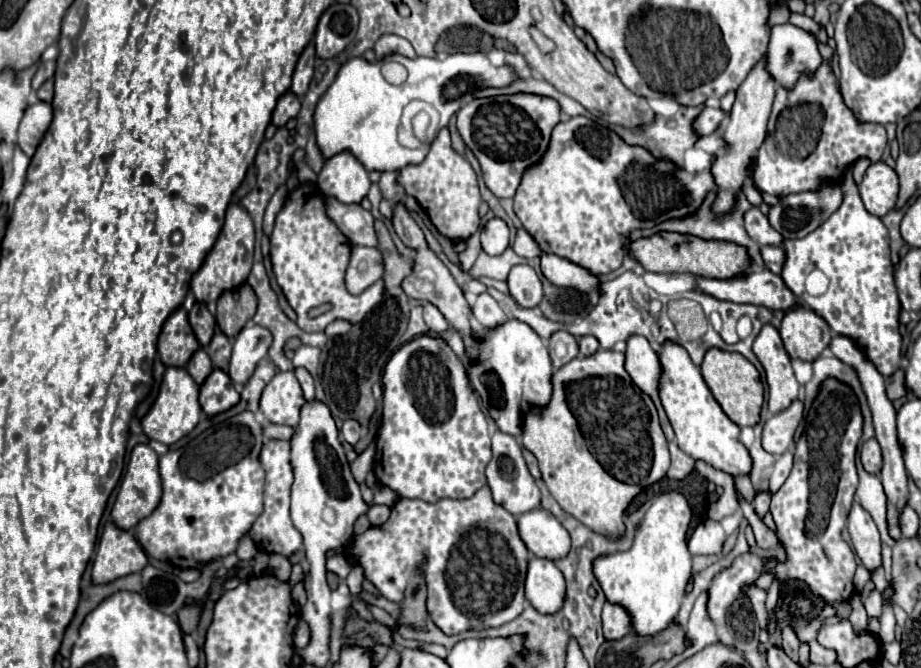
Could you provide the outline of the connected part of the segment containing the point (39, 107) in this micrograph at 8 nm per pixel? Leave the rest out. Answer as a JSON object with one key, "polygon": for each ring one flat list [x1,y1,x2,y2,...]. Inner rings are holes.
{"polygon":[[39,101,37,105,25,109,25,115,19,125,19,147,27,157,33,157,39,141,43,139,45,131,51,125,51,119,53,119,51,103]]}

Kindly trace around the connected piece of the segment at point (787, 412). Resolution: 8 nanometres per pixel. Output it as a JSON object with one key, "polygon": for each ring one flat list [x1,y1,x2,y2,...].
{"polygon":[[799,399,793,401,789,409,783,409,781,413,775,413,771,419,767,419,763,427,763,449,773,455,785,453,793,443,793,435,801,419,803,419,803,401]]}

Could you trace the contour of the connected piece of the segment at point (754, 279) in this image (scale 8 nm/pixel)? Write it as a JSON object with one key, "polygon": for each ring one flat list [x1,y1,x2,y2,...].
{"polygon":[[771,271,747,273,745,277,733,279,701,279,699,289,723,301,761,305,771,311,789,311,799,305,793,291]]}

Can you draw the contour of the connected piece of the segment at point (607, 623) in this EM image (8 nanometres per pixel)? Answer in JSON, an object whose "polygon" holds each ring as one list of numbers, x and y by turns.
{"polygon":[[607,601,603,605,605,639,621,639,621,637,629,635,631,629,633,629,633,617,629,617,629,613,625,613,625,609,621,609,621,605,613,605]]}

